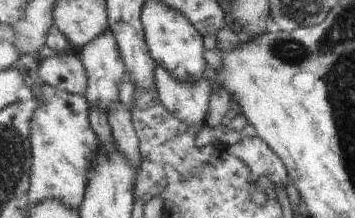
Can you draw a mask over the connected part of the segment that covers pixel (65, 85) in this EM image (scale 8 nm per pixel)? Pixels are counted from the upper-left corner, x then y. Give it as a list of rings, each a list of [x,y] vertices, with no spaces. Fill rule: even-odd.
[[[46,51],[37,60],[40,82],[75,95],[88,91],[88,74],[79,55]]]

